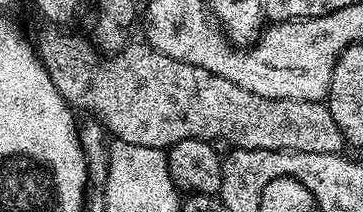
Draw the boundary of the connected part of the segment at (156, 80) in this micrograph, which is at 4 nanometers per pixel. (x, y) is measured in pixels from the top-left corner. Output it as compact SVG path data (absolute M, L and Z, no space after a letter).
M55 23L44 26L39 38L34 38L33 44L43 60L45 71L49 71L49 79L53 79L57 91L61 91L68 105L76 110L88 109L91 112L88 114L98 118L115 141L137 143L137 147L153 147L164 151L181 139L201 139L212 143L228 141L228 146L237 149L269 151L288 149L306 153L339 153L344 148L341 131L337 123L333 123L333 115L329 115L323 101L265 99L261 95L245 91L245 87L237 83L229 83L229 79L221 79L221 75L213 75L213 71L193 67L193 63L169 59L169 55L161 55L146 43L128 43L117 52L104 56L104 61L99 61L100 54L86 36L70 37L69 34L62 33L59 30L62 28Z

